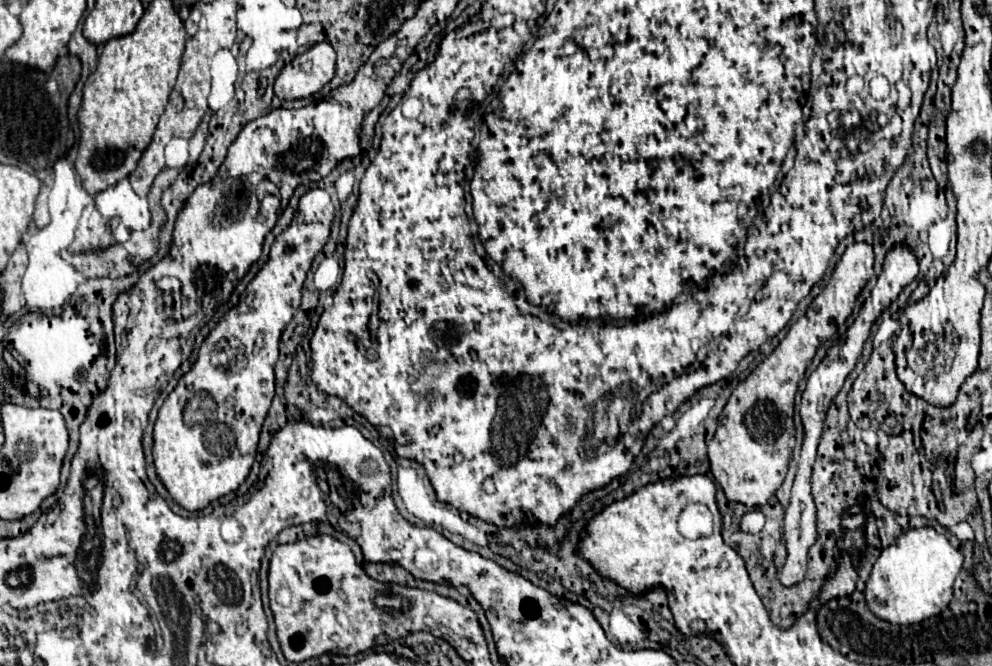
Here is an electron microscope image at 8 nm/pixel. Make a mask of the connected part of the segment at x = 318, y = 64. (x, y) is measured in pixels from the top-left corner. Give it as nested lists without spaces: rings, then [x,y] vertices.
[[[328,42],[312,46],[286,64],[274,82],[274,94],[280,100],[310,98],[322,90],[336,74],[336,52]]]

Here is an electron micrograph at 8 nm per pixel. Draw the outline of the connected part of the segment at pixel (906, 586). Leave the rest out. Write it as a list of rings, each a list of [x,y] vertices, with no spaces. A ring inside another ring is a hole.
[[[912,528],[898,536],[876,560],[866,584],[866,602],[870,610],[892,624],[916,624],[940,614],[952,600],[952,586],[962,568],[964,556],[950,540],[930,528]]]

